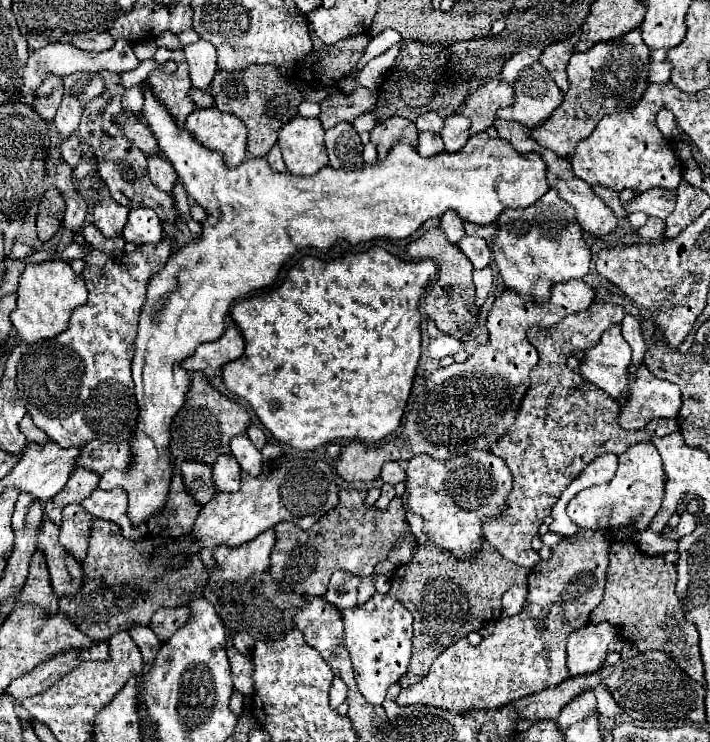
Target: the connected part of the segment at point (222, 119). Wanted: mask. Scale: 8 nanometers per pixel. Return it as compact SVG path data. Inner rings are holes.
M218 108L196 110L186 118L186 130L198 144L224 154L228 168L246 160L246 126L234 114L220 112Z

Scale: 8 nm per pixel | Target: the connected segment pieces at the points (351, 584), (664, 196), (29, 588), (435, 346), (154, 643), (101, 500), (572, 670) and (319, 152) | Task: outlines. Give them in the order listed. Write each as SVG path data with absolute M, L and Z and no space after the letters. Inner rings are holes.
M336 570L330 578L330 586L328 586L328 592L324 598L340 610L354 608L360 582L362 582L360 576L346 572L346 570Z
M654 188L646 190L640 196L632 198L624 208L626 212L644 212L648 216L656 216L666 220L676 206L676 190L664 190L664 188Z
M40 550L34 552L32 562L30 562L30 574L26 580L26 586L18 598L20 604L36 604L48 614L58 612L58 596L52 590L46 560Z
M440 334L436 336L434 340L430 340L428 344L428 356L430 358L444 358L444 356L454 356L456 352L462 350L462 342L452 338L452 336L446 336L446 334Z
M132 624L132 628L128 630L128 634L130 634L130 638L138 644L140 652L142 652L142 658L144 658L144 662L146 662L146 664L144 664L144 672L146 672L146 668L150 666L150 662L154 660L158 648L160 648L160 642L158 642L158 638L154 636L154 632L152 632L148 626L142 626L142 624Z
M114 488L110 492L96 490L90 498L82 502L82 506L96 518L116 522L122 528L126 538L132 538L132 540L142 538L138 532L140 526L134 526L132 520L128 518L128 492L124 488Z
M588 624L586 628L570 634L570 640L566 646L570 678L598 672L602 666L602 656L606 656L608 644L616 636L618 636L618 630L610 624Z
M296 116L290 122L286 122L278 130L278 146L282 148L286 168L292 174L312 176L312 174L320 172L328 164L328 152L326 152L326 146L324 146L324 128L322 128L318 118Z

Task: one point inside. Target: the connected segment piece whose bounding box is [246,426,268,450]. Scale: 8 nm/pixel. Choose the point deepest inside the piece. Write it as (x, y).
(255, 434)

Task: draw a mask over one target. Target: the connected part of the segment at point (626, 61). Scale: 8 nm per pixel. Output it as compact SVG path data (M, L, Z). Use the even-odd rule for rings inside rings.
M634 28L618 40L594 44L586 52L576 52L568 64L570 90L564 94L562 106L542 128L530 130L532 138L558 156L572 156L578 142L590 136L602 116L634 108L640 102L648 84L650 62L650 48L644 44L640 28Z

